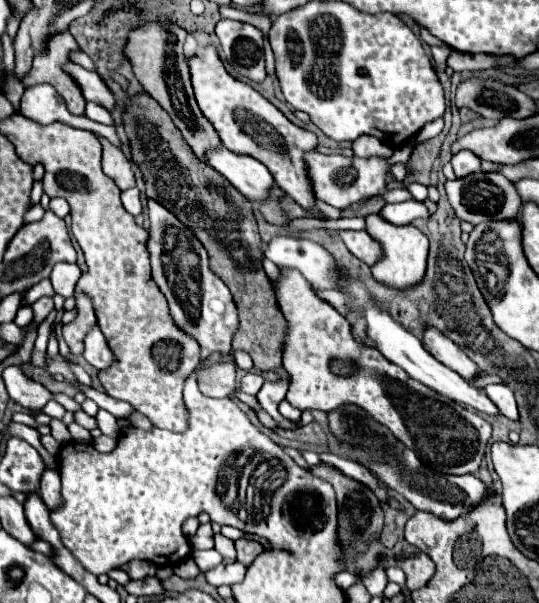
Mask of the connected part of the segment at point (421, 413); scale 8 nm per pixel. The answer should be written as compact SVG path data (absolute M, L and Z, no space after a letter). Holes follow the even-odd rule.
M279 268L277 280L271 280L271 284L277 304L287 320L283 368L291 378L287 392L291 406L329 414L345 404L355 404L373 420L387 426L407 448L417 452L417 458L427 468L437 468L437 472L445 474L473 474L479 468L491 436L487 420L413 380L379 350L361 348L361 344L353 340L341 314L319 300L311 290L311 284L297 270ZM325 316L333 318L325 324ZM333 356L353 356L353 360L357 360L357 372L353 376L333 376L333 372L329 372L329 360L333 360Z

